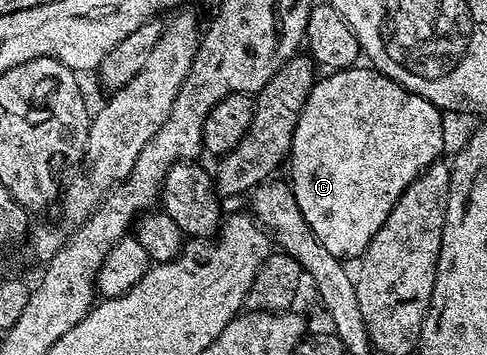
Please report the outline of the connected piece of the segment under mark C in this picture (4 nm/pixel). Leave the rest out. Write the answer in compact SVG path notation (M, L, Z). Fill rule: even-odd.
M356 65L324 76L313 85L293 133L289 182L297 197L297 209L301 209L301 217L305 217L317 241L321 241L333 257L355 261L367 250L377 229L385 225L385 217L389 217L401 193L442 156L439 154L443 151L444 116L439 108L425 101L425 97L405 89L370 66Z

